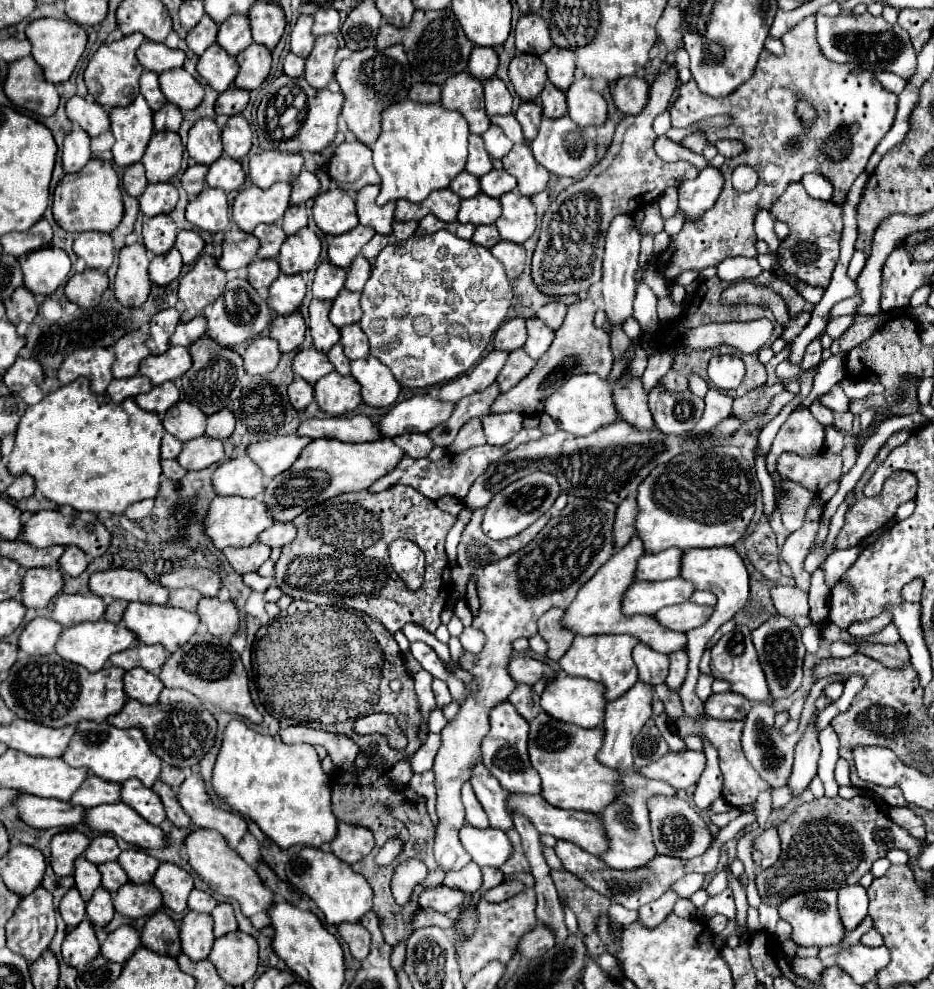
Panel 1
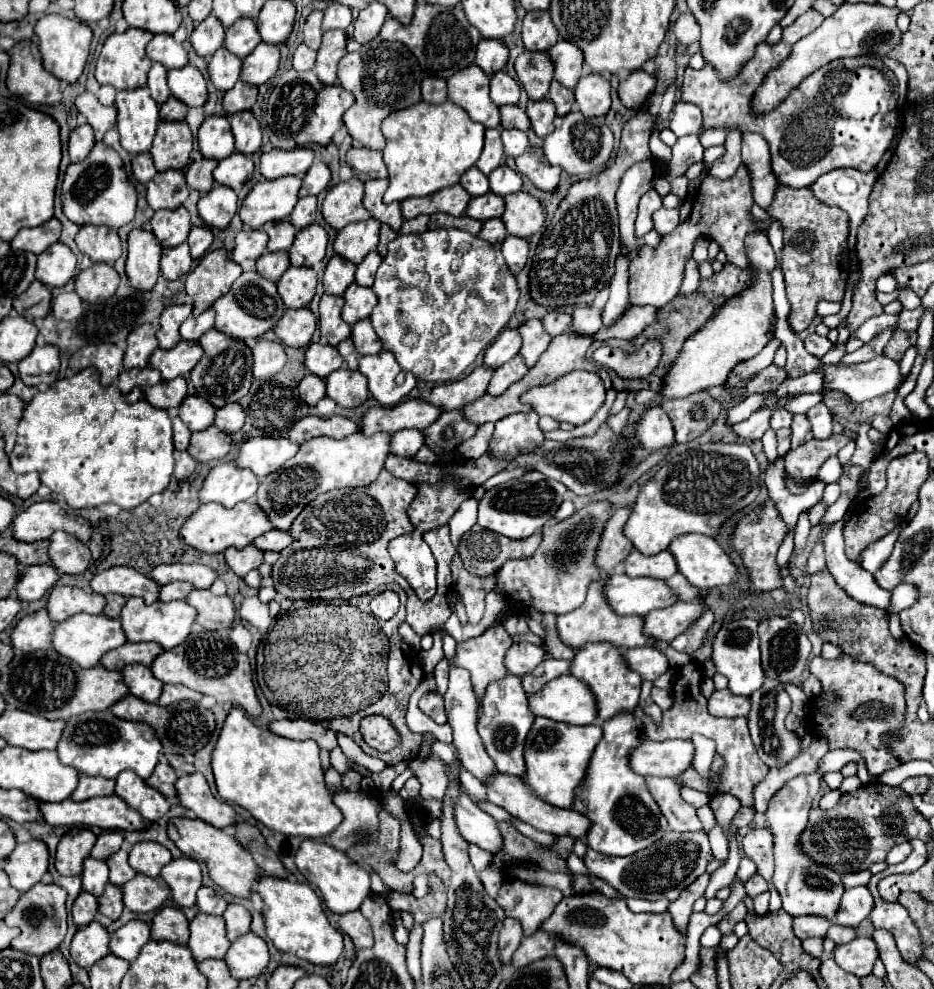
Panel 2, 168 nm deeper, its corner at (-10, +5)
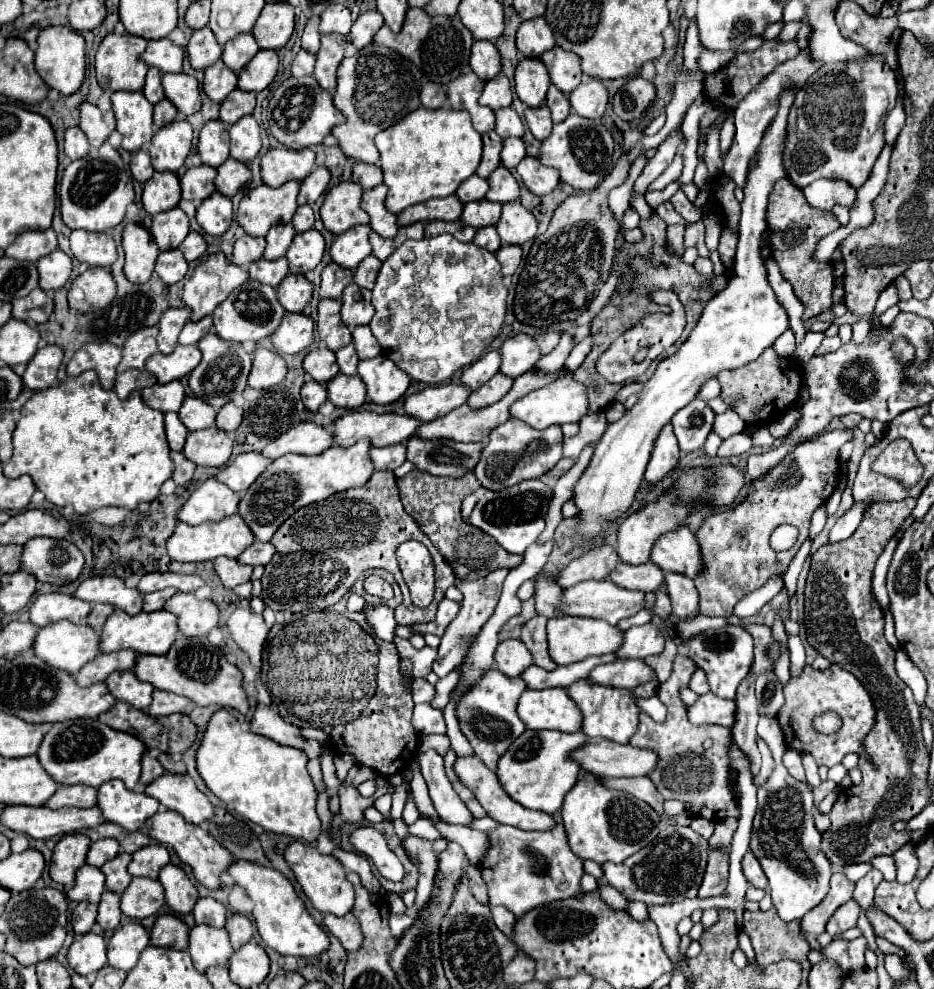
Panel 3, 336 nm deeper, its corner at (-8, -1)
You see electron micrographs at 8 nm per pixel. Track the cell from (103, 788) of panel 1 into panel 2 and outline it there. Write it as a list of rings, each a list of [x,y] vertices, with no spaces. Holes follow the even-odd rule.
[[[79,776],[79,786],[71,794],[73,800],[85,800],[93,796],[109,796],[115,792],[115,780],[101,778],[101,776]]]

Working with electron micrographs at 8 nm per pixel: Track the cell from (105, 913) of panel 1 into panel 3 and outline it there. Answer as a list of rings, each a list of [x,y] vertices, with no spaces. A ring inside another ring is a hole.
[[[105,890],[99,902],[99,914],[97,922],[103,930],[115,930],[121,922],[121,910],[119,910],[119,894]]]

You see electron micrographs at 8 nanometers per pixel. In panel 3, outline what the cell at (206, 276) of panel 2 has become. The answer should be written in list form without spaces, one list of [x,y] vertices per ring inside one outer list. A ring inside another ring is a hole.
[[[223,252],[207,256],[183,286],[183,302],[191,308],[191,322],[213,314],[213,310],[247,278],[247,272],[227,262]]]

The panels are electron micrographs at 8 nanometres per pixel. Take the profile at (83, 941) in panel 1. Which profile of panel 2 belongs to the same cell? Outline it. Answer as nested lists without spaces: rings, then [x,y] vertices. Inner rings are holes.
[[[93,920],[85,928],[79,928],[71,940],[71,958],[81,968],[89,968],[99,962],[109,952],[109,934],[107,930]]]

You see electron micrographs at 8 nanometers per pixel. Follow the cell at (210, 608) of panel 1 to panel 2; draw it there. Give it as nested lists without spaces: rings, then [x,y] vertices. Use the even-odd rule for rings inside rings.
[[[193,590],[187,602],[197,608],[197,622],[205,630],[221,630],[233,628],[235,624],[235,604],[229,596],[217,596],[211,590]]]

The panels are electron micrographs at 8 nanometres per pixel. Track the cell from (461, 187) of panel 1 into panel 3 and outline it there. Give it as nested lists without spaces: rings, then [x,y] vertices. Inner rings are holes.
[[[475,174],[475,176],[467,178],[467,180],[457,188],[455,194],[457,194],[457,198],[459,198],[463,204],[467,204],[467,202],[473,202],[473,200],[483,200],[485,194],[487,194],[487,190],[489,190],[487,180],[479,178],[479,176]]]

